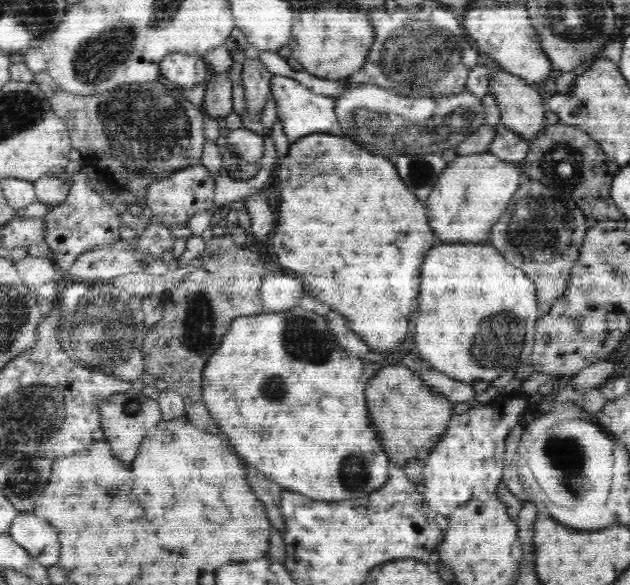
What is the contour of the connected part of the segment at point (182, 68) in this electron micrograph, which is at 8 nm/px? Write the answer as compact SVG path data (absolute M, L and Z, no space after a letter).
M170 53L159 62L162 78L168 85L183 89L193 89L206 78L206 62L198 55Z

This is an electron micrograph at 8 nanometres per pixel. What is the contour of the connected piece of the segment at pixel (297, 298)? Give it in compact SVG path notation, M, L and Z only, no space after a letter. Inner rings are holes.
M288 274L265 276L259 291L264 313L290 310L290 308L299 306L304 297L302 282Z

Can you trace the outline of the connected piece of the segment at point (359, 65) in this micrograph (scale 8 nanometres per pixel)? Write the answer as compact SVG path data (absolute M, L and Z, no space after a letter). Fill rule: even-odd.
M306 6L300 13L297 13L294 19L289 45L291 48L291 56L302 64L302 70L319 79L344 79L351 77L352 74L359 73L367 62L368 53L374 44L375 31L374 23L368 22L366 16L362 16L360 12L352 10L352 6Z

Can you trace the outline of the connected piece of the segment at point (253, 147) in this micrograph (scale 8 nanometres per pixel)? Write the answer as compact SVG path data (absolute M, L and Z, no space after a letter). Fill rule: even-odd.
M250 127L230 130L222 140L224 150L237 155L242 162L253 163L264 156L264 136Z

